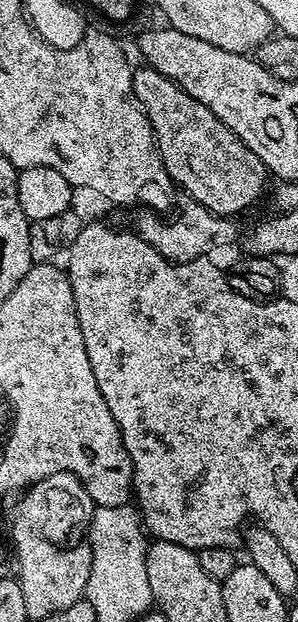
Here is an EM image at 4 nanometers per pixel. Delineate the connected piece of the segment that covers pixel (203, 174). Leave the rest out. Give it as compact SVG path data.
M147 67L133 68L132 75L133 93L153 127L161 163L175 188L184 189L185 198L202 203L218 217L235 218L236 213L246 212L263 195L264 184L270 181L258 155L210 107L202 107L198 99L186 95L166 75Z

